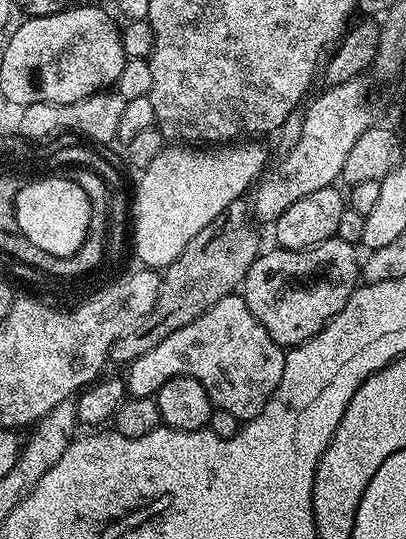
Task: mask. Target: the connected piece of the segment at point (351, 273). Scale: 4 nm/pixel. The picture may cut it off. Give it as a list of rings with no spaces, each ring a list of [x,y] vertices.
[[[337,238],[311,247],[308,251],[274,250],[264,250],[253,261],[249,273],[243,278],[241,294],[245,305],[249,305],[249,313],[265,325],[265,333],[269,333],[279,347],[290,349],[301,345],[306,339],[312,339],[342,309],[345,301],[349,301],[361,283],[361,255],[355,252],[358,251],[356,244]]]

